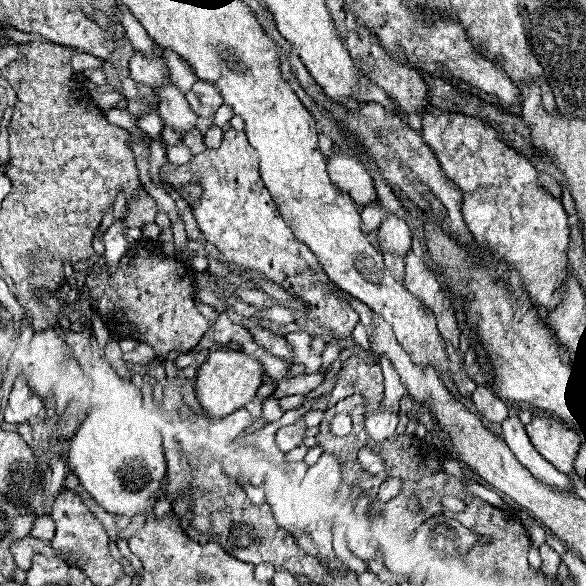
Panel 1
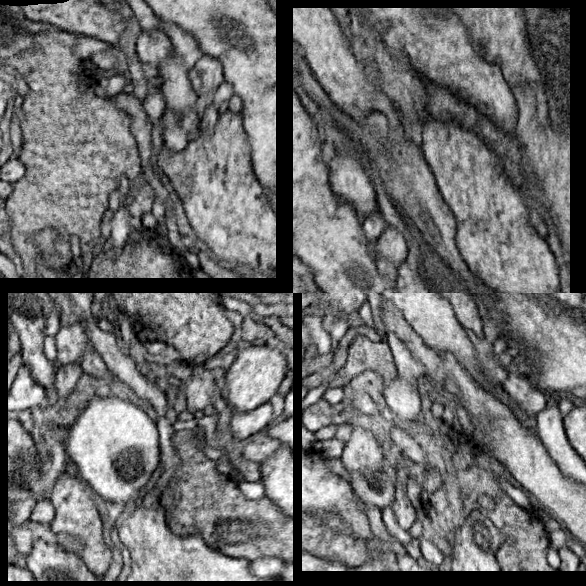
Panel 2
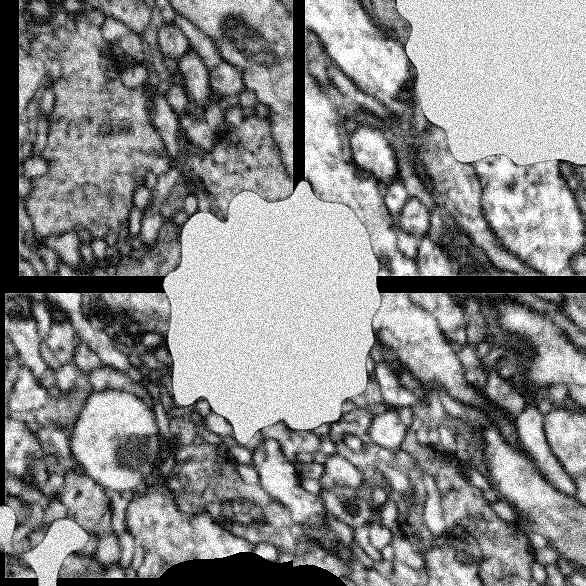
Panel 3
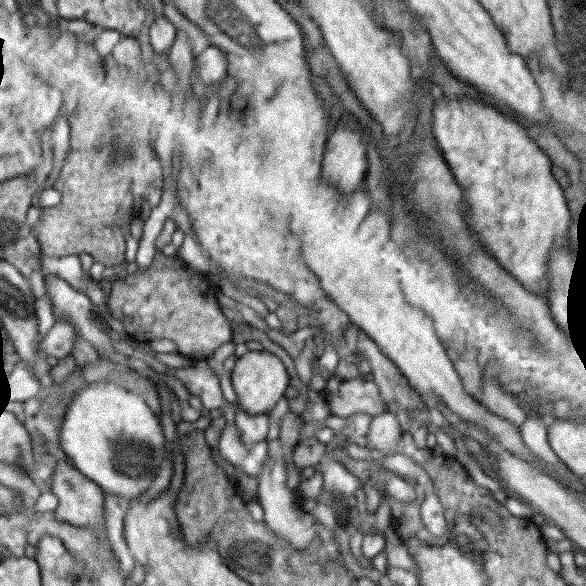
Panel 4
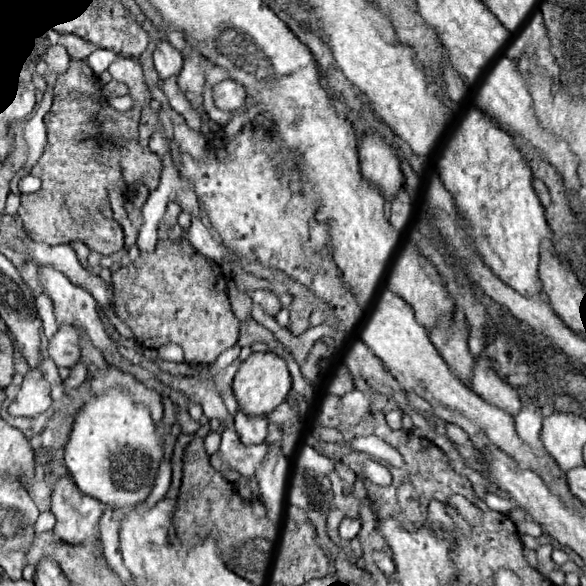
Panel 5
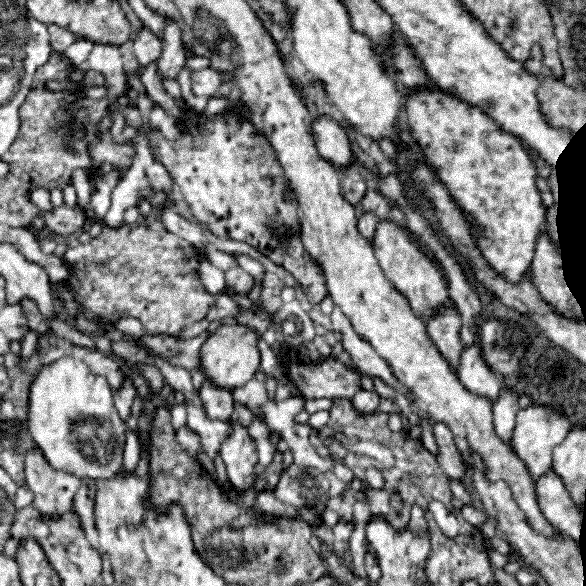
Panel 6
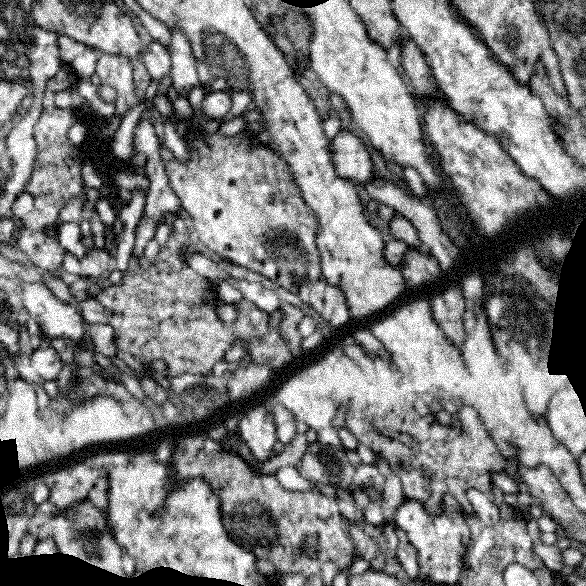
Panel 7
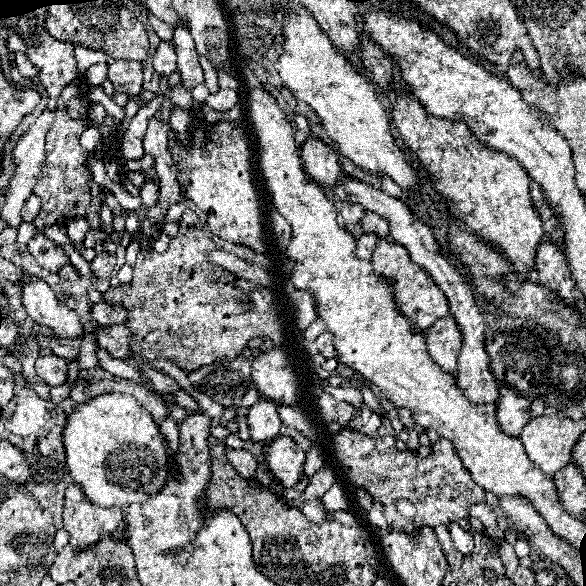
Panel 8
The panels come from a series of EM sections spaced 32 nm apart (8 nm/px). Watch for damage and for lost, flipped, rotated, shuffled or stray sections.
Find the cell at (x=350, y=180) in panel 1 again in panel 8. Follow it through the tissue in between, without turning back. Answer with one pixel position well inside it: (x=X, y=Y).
(x=318, y=159)

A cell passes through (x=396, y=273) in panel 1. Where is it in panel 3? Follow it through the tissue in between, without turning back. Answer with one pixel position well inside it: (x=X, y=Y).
(x=409, y=245)

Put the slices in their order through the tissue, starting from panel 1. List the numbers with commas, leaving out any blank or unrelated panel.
1, 2, 3, 4, 5, 6, 7, 8

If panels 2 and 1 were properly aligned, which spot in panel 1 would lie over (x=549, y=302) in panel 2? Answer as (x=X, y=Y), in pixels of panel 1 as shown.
(x=519, y=298)

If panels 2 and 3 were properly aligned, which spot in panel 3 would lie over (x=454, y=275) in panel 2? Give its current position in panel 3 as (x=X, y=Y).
(x=477, y=246)

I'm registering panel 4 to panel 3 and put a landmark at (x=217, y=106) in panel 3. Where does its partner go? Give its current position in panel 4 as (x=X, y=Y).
(x=196, y=106)

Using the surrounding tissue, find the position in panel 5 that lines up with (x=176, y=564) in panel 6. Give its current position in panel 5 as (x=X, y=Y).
(x=207, y=579)

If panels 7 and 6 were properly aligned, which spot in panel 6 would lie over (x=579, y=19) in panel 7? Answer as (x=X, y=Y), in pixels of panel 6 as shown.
(x=582, y=3)

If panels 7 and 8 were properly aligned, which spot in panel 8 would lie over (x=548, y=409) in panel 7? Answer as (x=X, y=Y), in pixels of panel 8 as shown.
(x=524, y=435)

